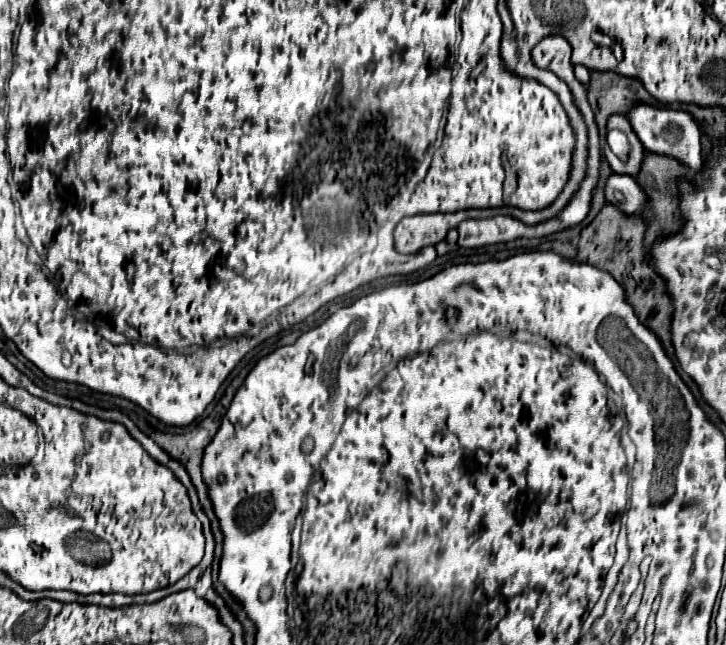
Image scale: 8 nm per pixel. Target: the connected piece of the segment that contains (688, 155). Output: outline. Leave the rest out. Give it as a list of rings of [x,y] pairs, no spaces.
[[[638,104],[638,106],[634,106],[634,112],[630,112],[628,120],[648,152],[660,154],[660,156],[670,156],[694,172],[702,170],[702,166],[704,166],[704,162],[702,162],[704,160],[704,156],[702,156],[702,132],[700,132],[696,120],[688,112],[660,110],[660,108]]]

